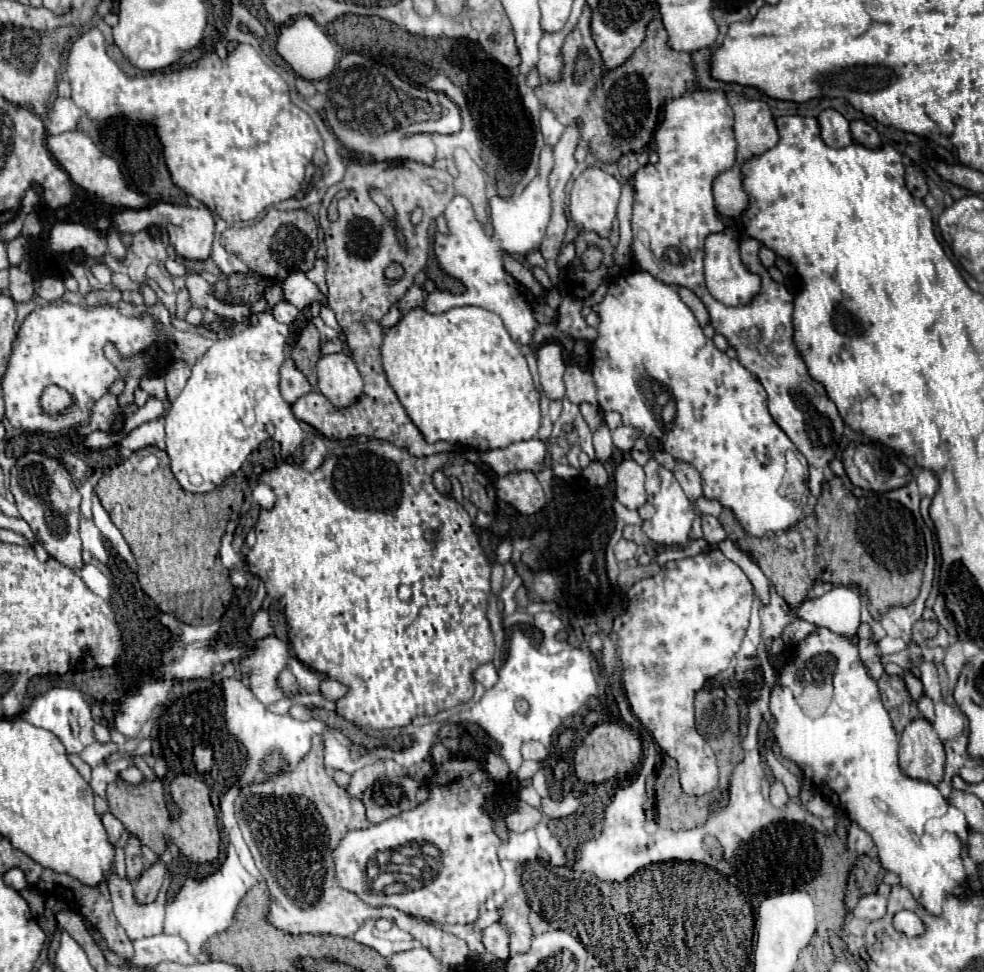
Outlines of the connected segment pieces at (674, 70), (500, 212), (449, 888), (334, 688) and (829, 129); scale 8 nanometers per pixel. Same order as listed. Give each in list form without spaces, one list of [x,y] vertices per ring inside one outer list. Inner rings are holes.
[[[584,6],[576,28],[572,30],[572,34],[568,34],[562,46],[564,78],[560,78],[560,82],[540,82],[534,88],[534,94],[542,104],[556,112],[556,118],[564,126],[578,126],[580,138],[586,142],[590,154],[596,160],[612,164],[618,162],[624,154],[644,152],[650,146],[666,98],[684,96],[698,90],[696,64],[688,54],[670,50],[666,44],[666,30],[662,26],[662,20],[652,20],[646,26],[644,42],[634,50],[628,62],[624,62],[616,70],[604,70],[600,50],[596,50],[596,44],[592,42],[590,18],[592,8]],[[580,50],[590,52],[592,72],[588,74],[584,84],[574,84],[570,80],[570,68],[574,56]]]
[[[460,126],[460,130],[458,130],[458,148],[452,152],[452,156],[448,156],[448,158],[442,156],[442,158],[438,158],[436,134],[440,134],[440,132],[420,132],[420,134],[432,134],[432,140],[434,140],[434,146],[436,146],[436,162],[434,162],[434,165],[438,166],[438,168],[439,166],[447,168],[449,158],[454,158],[454,162],[456,163],[456,154],[460,154],[460,150],[464,150],[464,154],[468,154],[468,158],[472,158],[472,160],[484,170],[484,174],[486,174],[486,197],[489,201],[490,218],[489,222],[486,224],[478,222],[473,207],[470,206],[470,202],[468,202],[464,196],[454,196],[454,198],[450,200],[450,204],[448,204],[446,210],[444,210],[444,218],[446,218],[446,224],[450,226],[450,234],[444,236],[444,234],[436,232],[434,252],[436,252],[436,258],[438,258],[440,266],[444,268],[444,272],[446,272],[448,276],[454,276],[454,278],[462,280],[464,286],[466,286],[466,290],[460,295],[454,295],[446,291],[431,292],[426,298],[426,310],[432,312],[432,314],[442,314],[442,312],[448,312],[450,308],[456,308],[456,306],[480,306],[480,308],[486,308],[486,310],[498,314],[498,316],[502,318],[504,326],[508,328],[510,336],[512,336],[518,344],[528,344],[530,338],[532,338],[532,330],[536,328],[536,320],[534,320],[534,314],[532,314],[528,302],[520,296],[516,280],[504,270],[502,258],[504,258],[504,254],[508,254],[508,252],[526,254],[526,252],[536,250],[536,248],[540,246],[540,242],[542,242],[542,238],[544,238],[544,232],[546,232],[546,224],[548,224],[548,220],[550,220],[550,212],[552,212],[552,206],[550,206],[550,190],[548,190],[548,174],[550,174],[550,170],[552,170],[552,166],[554,166],[554,154],[552,154],[552,146],[544,146],[542,152],[540,152],[540,174],[526,186],[526,190],[524,190],[520,196],[500,198],[500,196],[489,194],[490,181],[495,181],[497,172],[499,171],[498,159],[491,151],[490,147],[484,142],[481,142],[483,140],[482,135],[477,133],[480,133],[480,131],[476,126],[474,126],[474,128],[464,128],[464,130],[462,130],[462,126]],[[489,224],[494,228],[494,234],[492,234],[492,236],[488,236],[485,232],[485,228],[488,228]]]
[[[440,742],[432,746],[428,760],[436,766],[436,774],[430,778],[430,798],[414,810],[406,810],[382,824],[348,832],[332,852],[336,882],[370,906],[392,906],[436,924],[468,924],[478,918],[480,906],[500,890],[504,880],[496,856],[500,840],[492,832],[490,816],[484,814],[484,802],[488,794],[494,794],[496,784],[476,760],[458,760]]]
[[[322,680],[322,684],[320,684],[320,692],[322,692],[322,696],[326,696],[328,700],[340,700],[340,698],[344,698],[344,694],[348,692],[348,688],[344,686],[344,684],[340,684],[340,682],[336,682],[336,680]]]
[[[832,108],[820,112],[818,124],[820,124],[820,138],[828,146],[832,146],[832,148],[844,148],[844,146],[852,144],[848,120],[840,112],[836,112]]]

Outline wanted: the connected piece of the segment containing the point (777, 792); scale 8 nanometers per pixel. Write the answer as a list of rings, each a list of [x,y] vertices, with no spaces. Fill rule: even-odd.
[[[772,786],[772,788],[770,788],[770,802],[772,802],[774,806],[778,806],[778,808],[788,802],[788,794],[786,794],[784,786]]]

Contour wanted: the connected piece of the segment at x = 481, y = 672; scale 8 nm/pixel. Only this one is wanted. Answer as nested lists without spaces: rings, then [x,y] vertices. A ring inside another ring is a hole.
[[[484,664],[484,666],[480,666],[480,668],[474,670],[474,678],[476,678],[476,682],[480,682],[484,688],[490,688],[490,686],[496,684],[498,674],[496,674],[496,668],[494,668],[492,664]]]

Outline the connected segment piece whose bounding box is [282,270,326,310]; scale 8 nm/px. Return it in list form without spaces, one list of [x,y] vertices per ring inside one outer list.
[[[300,270],[288,274],[288,278],[282,280],[282,290],[284,290],[284,298],[300,310],[310,306],[312,302],[326,300],[326,296],[322,296],[322,292],[316,288],[316,284],[312,284],[306,278],[306,274]]]

